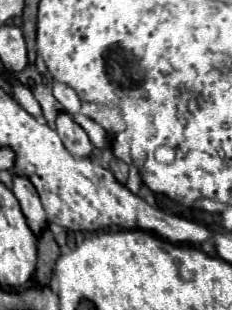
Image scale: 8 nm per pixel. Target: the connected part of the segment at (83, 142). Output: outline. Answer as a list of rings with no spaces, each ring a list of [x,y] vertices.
[[[61,113],[55,121],[55,131],[59,133],[65,149],[75,157],[91,157],[93,145],[87,137],[87,133],[75,123],[75,119],[67,113]]]

